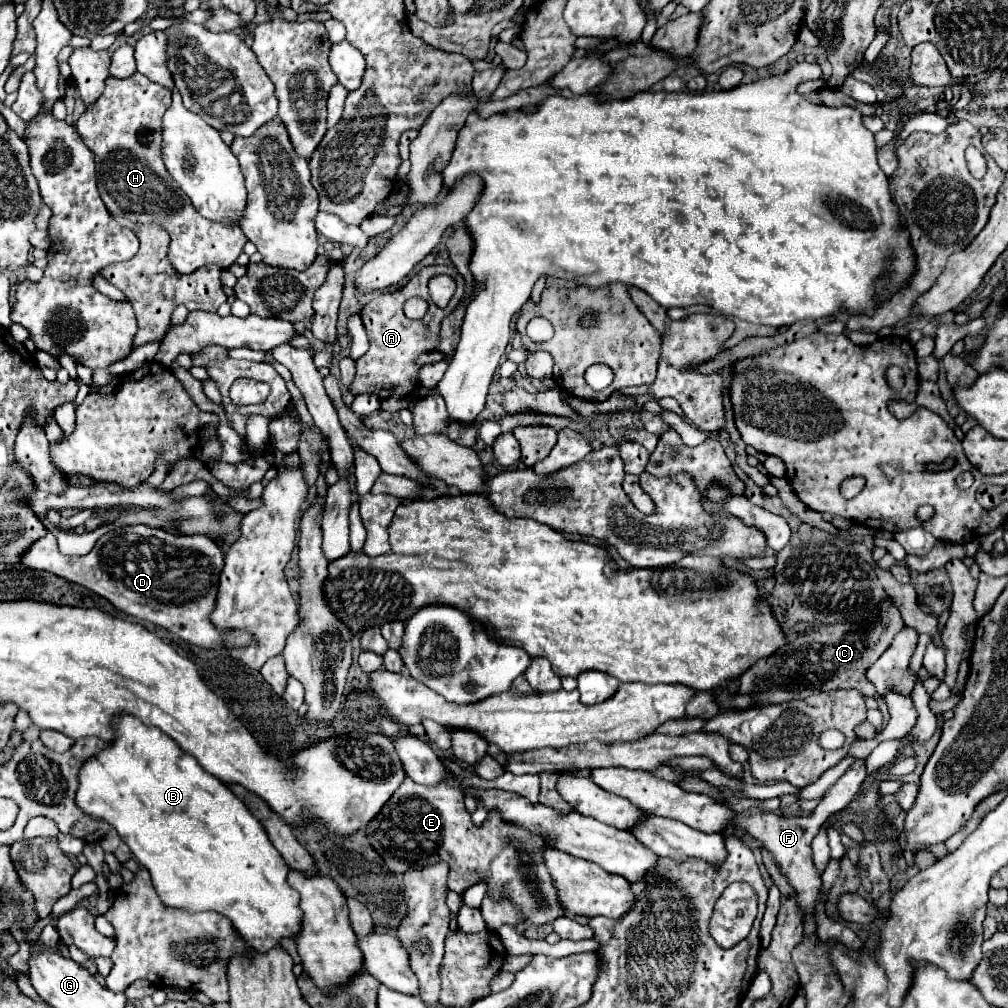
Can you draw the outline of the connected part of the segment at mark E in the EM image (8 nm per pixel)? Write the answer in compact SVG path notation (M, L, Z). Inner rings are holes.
M406 776L374 818L378 820L378 828L370 830L366 838L390 872L404 874L410 868L446 862L450 866L448 888L452 892L464 894L468 886L480 880L488 884L492 896L502 896L506 892L528 918L518 926L518 932L524 932L530 924L546 924L564 914L552 878L542 862L540 848L544 842L536 834L504 822L496 812L490 812L482 828L476 828L464 808L460 788L450 788L446 784L422 786Z

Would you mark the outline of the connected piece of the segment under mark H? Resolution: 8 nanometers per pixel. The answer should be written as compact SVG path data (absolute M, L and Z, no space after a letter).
M140 72L122 80L108 78L102 96L94 104L88 104L84 114L78 118L76 130L82 136L84 144L96 156L98 192L112 216L138 224L158 224L166 228L166 232L170 234L168 260L180 274L190 274L206 264L228 268L242 254L242 248L248 240L244 232L238 228L238 224L228 224L228 226L214 224L212 220L198 216L196 208L190 204L190 198L178 188L178 184L174 184L172 176L166 172L162 160L162 116L170 106L170 102L172 102L172 92L168 88L162 88L160 84L154 84L152 80L146 80L146 76L142 76Z

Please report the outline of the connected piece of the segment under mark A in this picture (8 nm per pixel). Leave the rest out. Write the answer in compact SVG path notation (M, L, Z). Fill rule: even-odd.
M424 266L404 288L400 288L396 292L380 294L374 300L370 300L368 304L364 304L364 308L360 310L360 318L364 322L364 328L366 328L366 334L368 334L368 340L370 340L370 348L364 356L360 356L356 360L356 376L354 376L354 380L348 388L354 396L370 392L370 394L376 394L380 400L386 400L386 398L392 398L392 396L408 398L410 394L414 394L418 390L420 366L416 364L416 360L422 354L436 350L436 346L440 344L440 324L458 304L458 282L464 282L464 280L462 280L462 276L458 274L456 268ZM436 274L448 274L456 280L456 294L452 296L450 304L444 310L434 306L434 302L428 296L428 288L426 288L428 280ZM412 296L424 298L428 302L428 312L422 320L410 320L410 318L406 318L406 314L402 310L404 302Z

